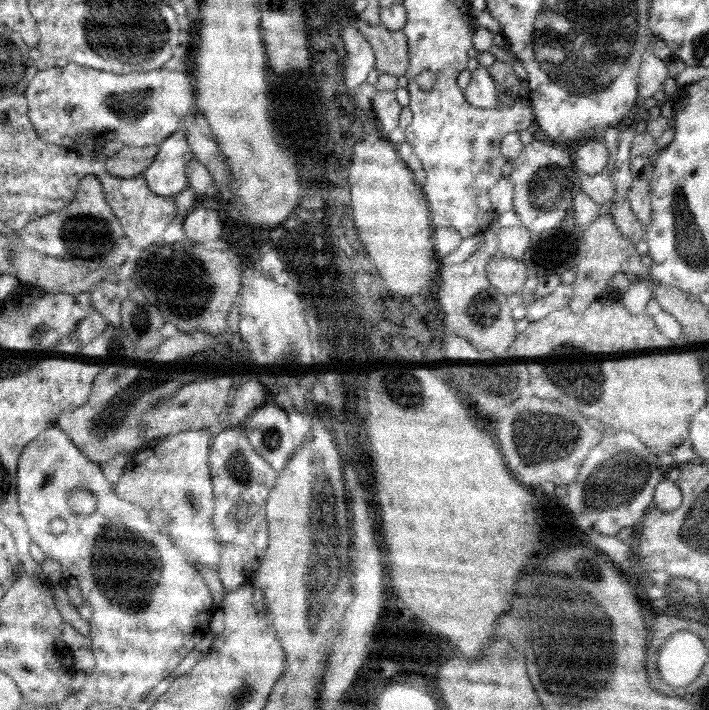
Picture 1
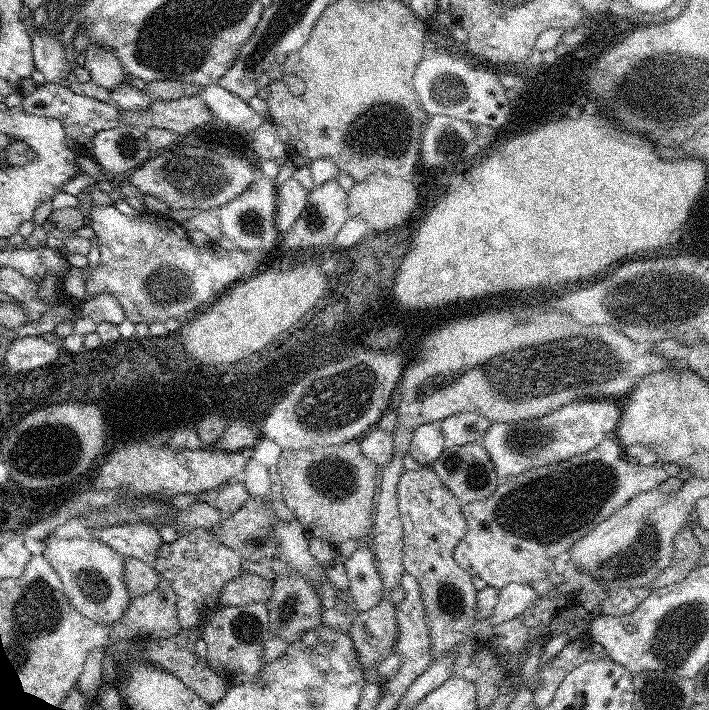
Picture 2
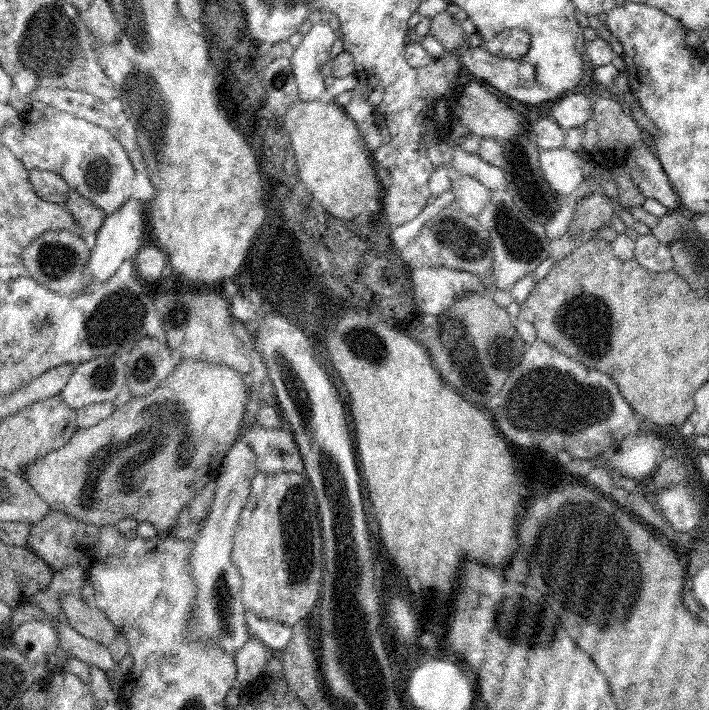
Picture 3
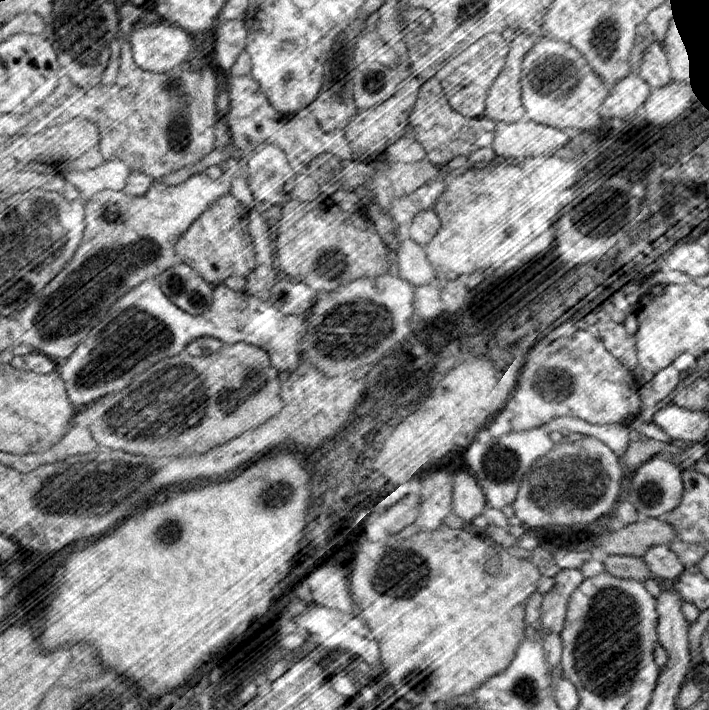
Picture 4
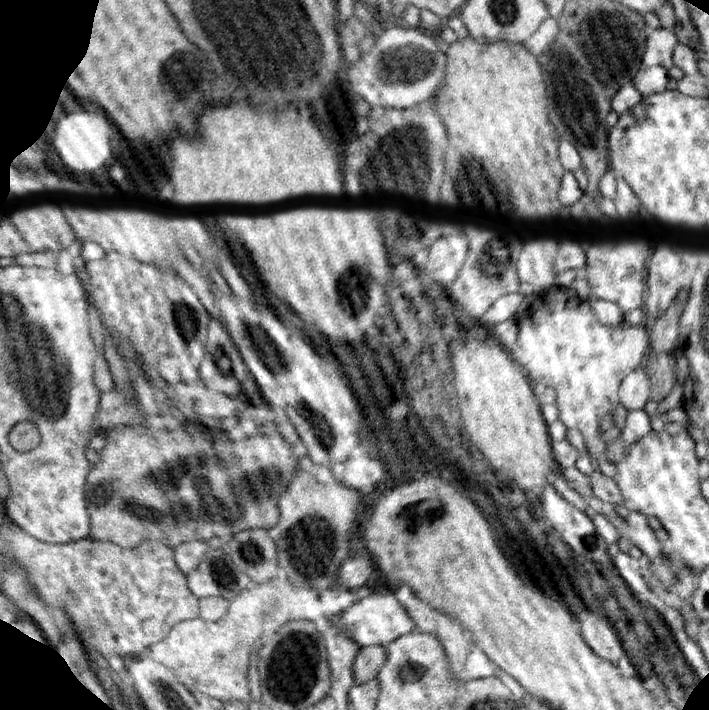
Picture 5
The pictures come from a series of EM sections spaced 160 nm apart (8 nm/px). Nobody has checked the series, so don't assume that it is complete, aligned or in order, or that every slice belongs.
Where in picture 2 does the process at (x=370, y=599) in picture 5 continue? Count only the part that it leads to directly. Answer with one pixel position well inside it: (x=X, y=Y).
(x=137, y=541)

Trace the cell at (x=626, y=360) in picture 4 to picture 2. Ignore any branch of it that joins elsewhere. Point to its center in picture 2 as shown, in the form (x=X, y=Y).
(x=104, y=307)

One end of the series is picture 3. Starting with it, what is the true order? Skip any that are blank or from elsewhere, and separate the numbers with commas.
3, 5, 1, 2, 4

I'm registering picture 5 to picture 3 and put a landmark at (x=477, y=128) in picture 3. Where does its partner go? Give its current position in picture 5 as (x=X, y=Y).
(x=602, y=290)

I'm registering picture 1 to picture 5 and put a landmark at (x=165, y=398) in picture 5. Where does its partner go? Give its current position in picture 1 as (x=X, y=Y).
(x=197, y=454)

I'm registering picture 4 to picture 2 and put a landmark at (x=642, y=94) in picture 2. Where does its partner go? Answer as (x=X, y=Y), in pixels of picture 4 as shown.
(x=132, y=685)

